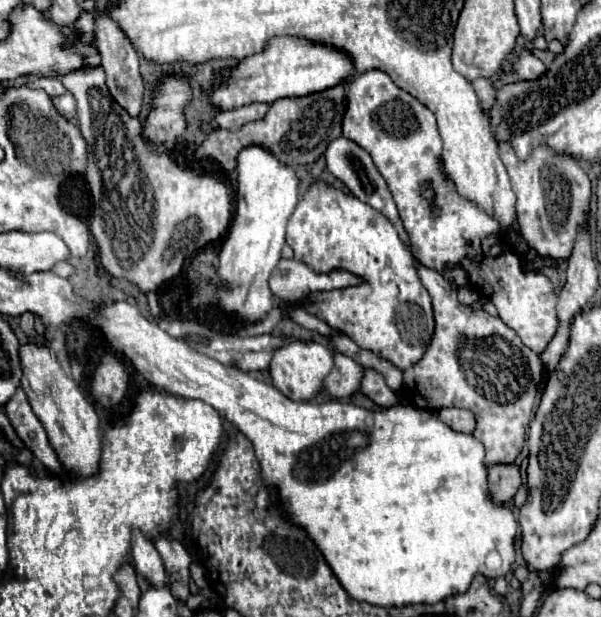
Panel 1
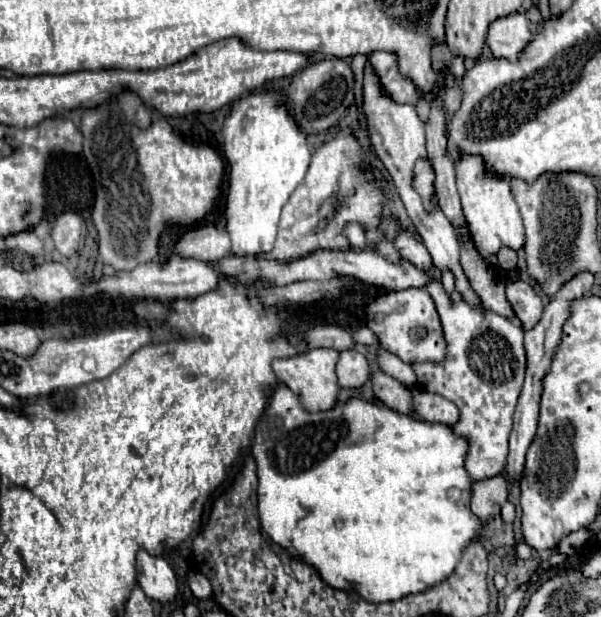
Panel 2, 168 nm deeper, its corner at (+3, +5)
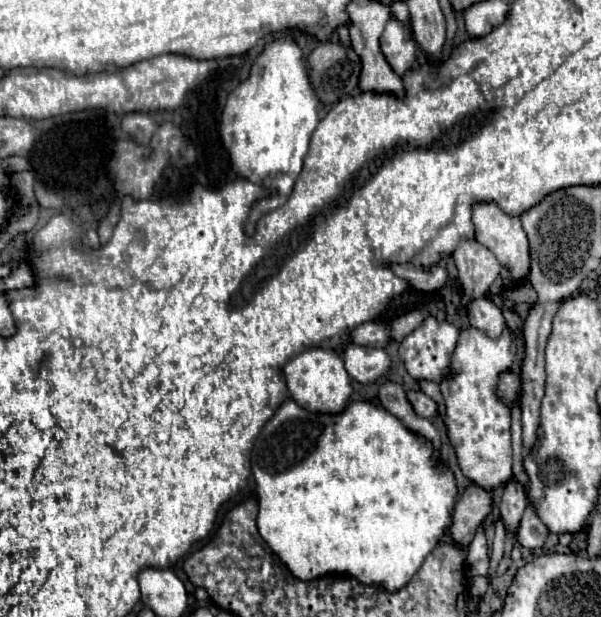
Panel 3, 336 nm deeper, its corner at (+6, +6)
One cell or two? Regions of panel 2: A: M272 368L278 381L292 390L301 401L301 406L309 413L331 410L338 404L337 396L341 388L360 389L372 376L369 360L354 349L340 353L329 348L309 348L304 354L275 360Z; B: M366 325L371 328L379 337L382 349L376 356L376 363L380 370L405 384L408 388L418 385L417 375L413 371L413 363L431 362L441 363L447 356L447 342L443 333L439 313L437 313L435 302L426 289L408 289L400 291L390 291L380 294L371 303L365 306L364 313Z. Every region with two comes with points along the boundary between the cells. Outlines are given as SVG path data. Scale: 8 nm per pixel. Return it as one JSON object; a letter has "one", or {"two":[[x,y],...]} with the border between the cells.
{"A":{"two":[[340,353],[335,364],[337,383],[340,388]]},"B":{"two":[[382,349],[390,351],[411,365]]}}

